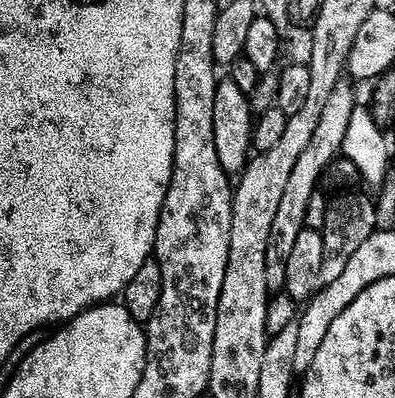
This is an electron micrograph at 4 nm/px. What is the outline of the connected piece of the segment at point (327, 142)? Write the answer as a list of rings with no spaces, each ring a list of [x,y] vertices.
[[[345,86],[334,89],[334,93],[328,98],[328,104],[324,106],[324,112],[320,114],[320,126],[316,126],[316,134],[312,134],[312,142],[308,142],[308,148],[304,154],[300,154],[300,160],[292,169],[292,176],[288,178],[288,184],[284,186],[284,196],[280,198],[280,208],[276,210],[276,216],[272,218],[272,232],[268,234],[266,243],[266,277],[268,278],[268,290],[272,294],[278,294],[286,286],[286,263],[292,254],[296,244],[296,238],[307,231],[306,215],[308,204],[314,193],[319,191],[318,179],[325,177],[327,168],[339,159],[343,151],[348,122],[352,122],[352,114],[356,107],[354,96]]]

